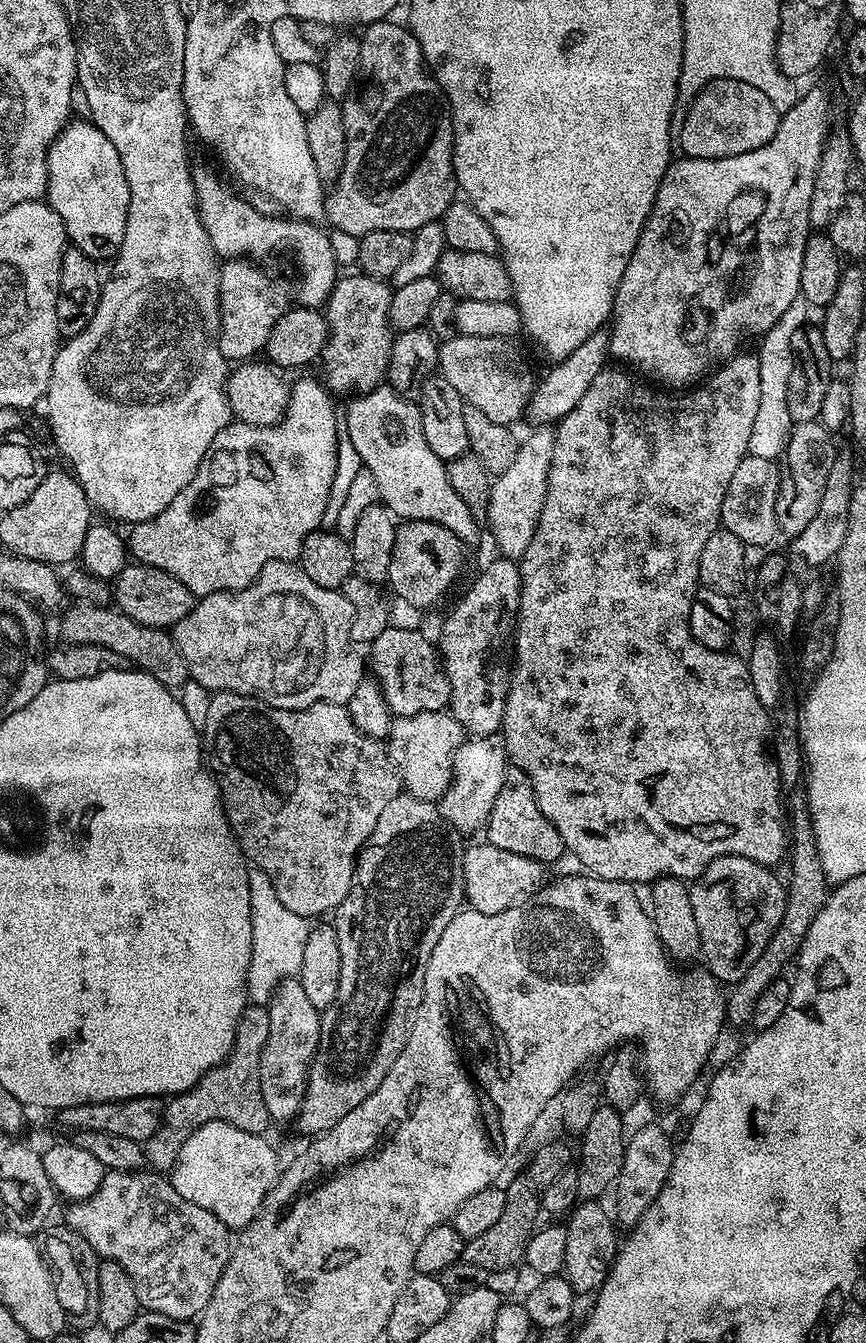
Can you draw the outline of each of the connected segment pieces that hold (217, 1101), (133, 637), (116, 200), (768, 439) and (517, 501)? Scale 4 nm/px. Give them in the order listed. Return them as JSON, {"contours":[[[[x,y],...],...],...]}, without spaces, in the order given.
{"contours":[[[[249,1006],[245,1008],[242,1018],[238,1018],[238,1030],[234,1034],[234,1046],[224,1063],[212,1068],[190,1090],[171,1097],[163,1105],[158,1130],[143,1145],[146,1164],[149,1169],[160,1174],[171,1173],[176,1165],[178,1150],[182,1150],[182,1142],[198,1130],[198,1126],[206,1126],[206,1122],[230,1122],[230,1126],[238,1126],[238,1130],[267,1133],[270,1127],[266,1102],[262,1102],[262,1082],[260,1081],[260,1063],[262,1062],[262,1046],[266,1046],[266,1037],[270,1035],[270,1014],[267,1007]]],[[[76,602],[73,608],[68,606],[63,609],[64,617],[60,620],[60,632],[68,644],[106,646],[106,650],[114,650],[130,658],[132,665],[139,671],[150,673],[158,682],[173,690],[180,690],[184,683],[189,683],[186,658],[182,658],[182,650],[178,650],[171,631],[142,626],[115,607],[100,607],[104,606],[96,602]]],[[[76,118],[65,124],[64,131],[59,132],[55,142],[49,146],[46,202],[58,214],[58,218],[62,218],[71,247],[82,250],[82,254],[97,262],[108,262],[115,257],[126,234],[130,186],[126,186],[126,170],[122,170],[122,158],[118,158],[114,142],[110,142],[110,138],[106,138],[106,134],[102,134],[91,119]]],[[[798,295],[789,309],[778,318],[771,330],[761,339],[762,346],[757,351],[759,358],[759,377],[761,391],[759,394],[758,412],[751,427],[749,455],[770,460],[777,459],[784,449],[787,436],[791,431],[789,411],[786,409],[786,390],[789,389],[789,376],[793,369],[793,338],[798,329],[809,320],[810,305],[804,296]]],[[[536,426],[525,440],[523,437],[519,441],[514,462],[510,462],[510,466],[506,466],[506,470],[492,481],[486,524],[492,527],[492,540],[501,557],[519,561],[526,546],[530,546],[530,538],[534,538],[534,530],[546,502],[546,486],[555,437],[556,433],[551,427]]]]}

